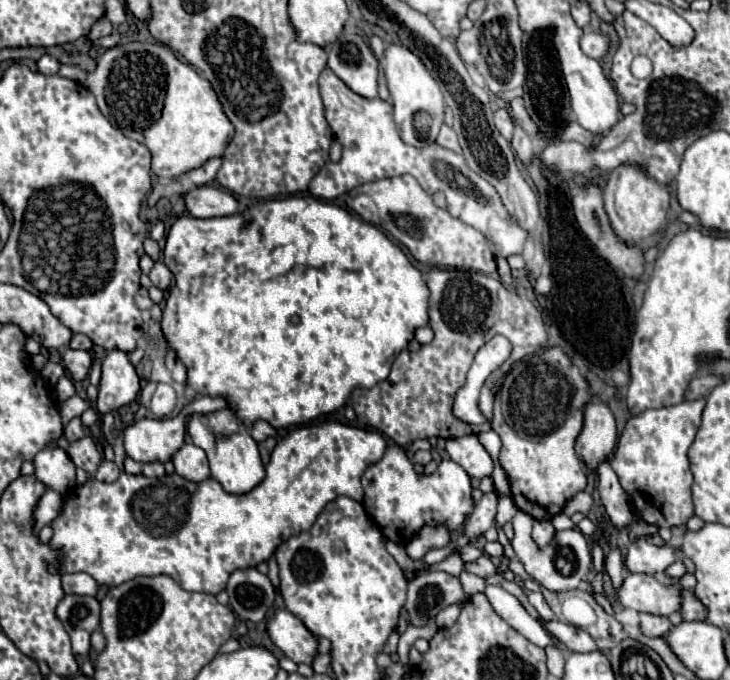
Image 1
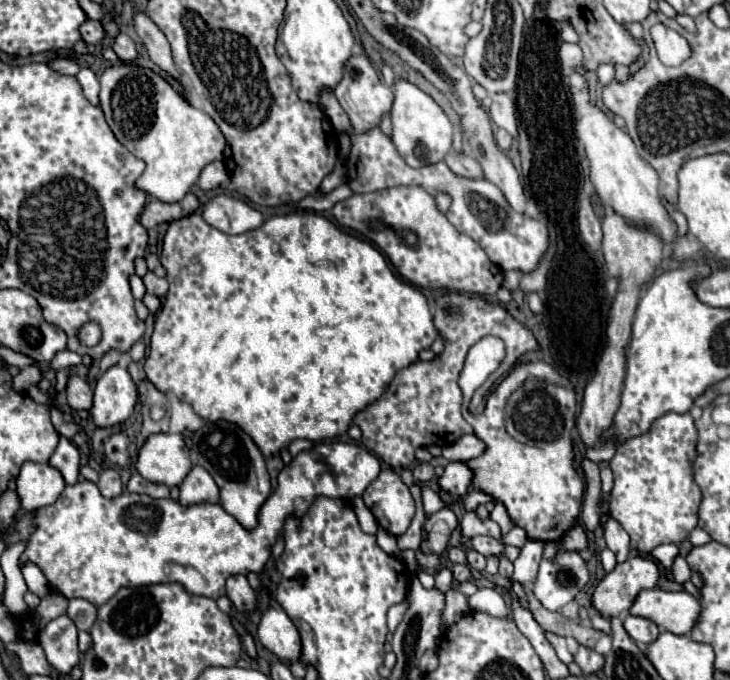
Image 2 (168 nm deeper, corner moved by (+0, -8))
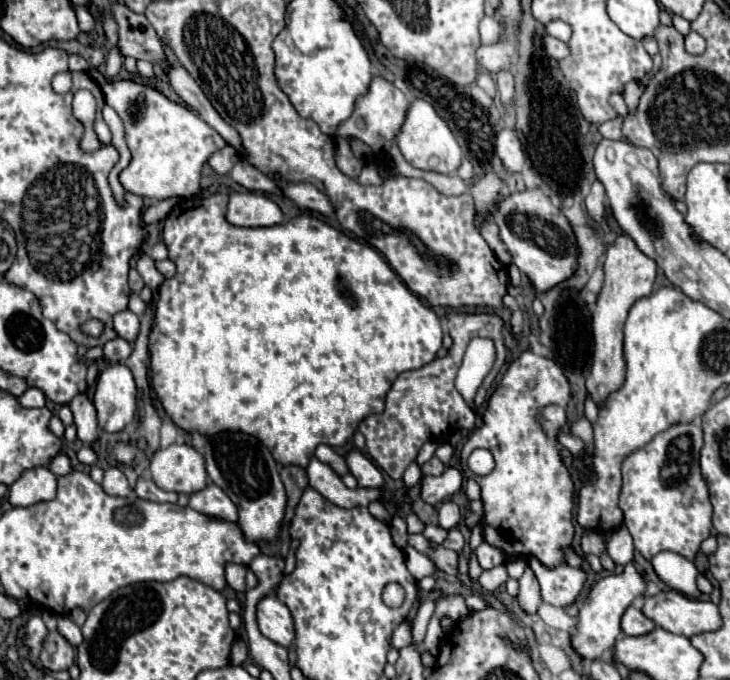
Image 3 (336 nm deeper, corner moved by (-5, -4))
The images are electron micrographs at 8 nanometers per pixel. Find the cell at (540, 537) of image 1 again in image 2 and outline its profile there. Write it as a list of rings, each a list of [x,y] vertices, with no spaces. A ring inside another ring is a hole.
[[[529,539],[525,543],[525,547],[521,549],[519,557],[513,563],[515,565],[513,581],[521,583],[521,585],[527,585],[527,583],[535,581],[537,571],[539,571],[539,563],[543,559],[543,547],[545,547],[545,543],[533,541],[533,539]]]

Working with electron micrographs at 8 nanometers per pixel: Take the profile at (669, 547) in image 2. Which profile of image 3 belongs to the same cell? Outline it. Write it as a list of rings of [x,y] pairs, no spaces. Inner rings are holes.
[[[658,553],[652,559],[652,567],[656,575],[674,591],[698,599],[702,593],[696,587],[698,569],[692,561],[686,561],[684,557],[678,557],[676,553]]]

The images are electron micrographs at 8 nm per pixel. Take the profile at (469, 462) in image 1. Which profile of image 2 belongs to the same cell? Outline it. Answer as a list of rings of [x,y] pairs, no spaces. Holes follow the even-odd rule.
[[[451,461],[445,467],[443,477],[439,479],[439,487],[447,489],[449,493],[455,493],[457,497],[467,495],[471,483],[473,483],[475,471],[465,461]]]

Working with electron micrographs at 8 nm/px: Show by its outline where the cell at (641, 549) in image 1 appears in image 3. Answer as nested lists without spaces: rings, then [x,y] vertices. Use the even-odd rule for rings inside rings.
[[[628,563],[624,567],[622,575],[608,575],[604,579],[600,579],[592,591],[588,593],[584,605],[578,611],[578,623],[576,623],[576,633],[570,639],[572,649],[584,659],[584,661],[594,661],[600,659],[612,645],[614,641],[622,635],[620,629],[620,617],[626,611],[626,607],[644,593],[646,583],[644,577],[638,573],[634,563]]]

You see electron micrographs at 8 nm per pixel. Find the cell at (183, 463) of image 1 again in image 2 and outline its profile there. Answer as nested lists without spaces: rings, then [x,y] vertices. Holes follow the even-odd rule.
[[[193,465],[183,483],[179,485],[179,503],[181,505],[193,505],[193,503],[217,503],[219,501],[219,489],[209,475],[209,471],[201,465]]]

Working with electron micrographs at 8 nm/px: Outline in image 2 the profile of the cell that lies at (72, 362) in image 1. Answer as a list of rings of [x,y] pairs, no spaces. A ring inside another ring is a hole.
[[[71,375],[67,381],[67,401],[73,409],[91,409],[93,391],[89,383],[79,375]]]

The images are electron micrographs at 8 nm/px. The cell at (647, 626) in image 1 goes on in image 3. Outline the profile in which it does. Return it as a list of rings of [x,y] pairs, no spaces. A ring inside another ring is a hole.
[[[630,605],[622,615],[620,627],[622,627],[624,635],[638,635],[638,633],[648,633],[650,629],[654,629],[654,623]]]

